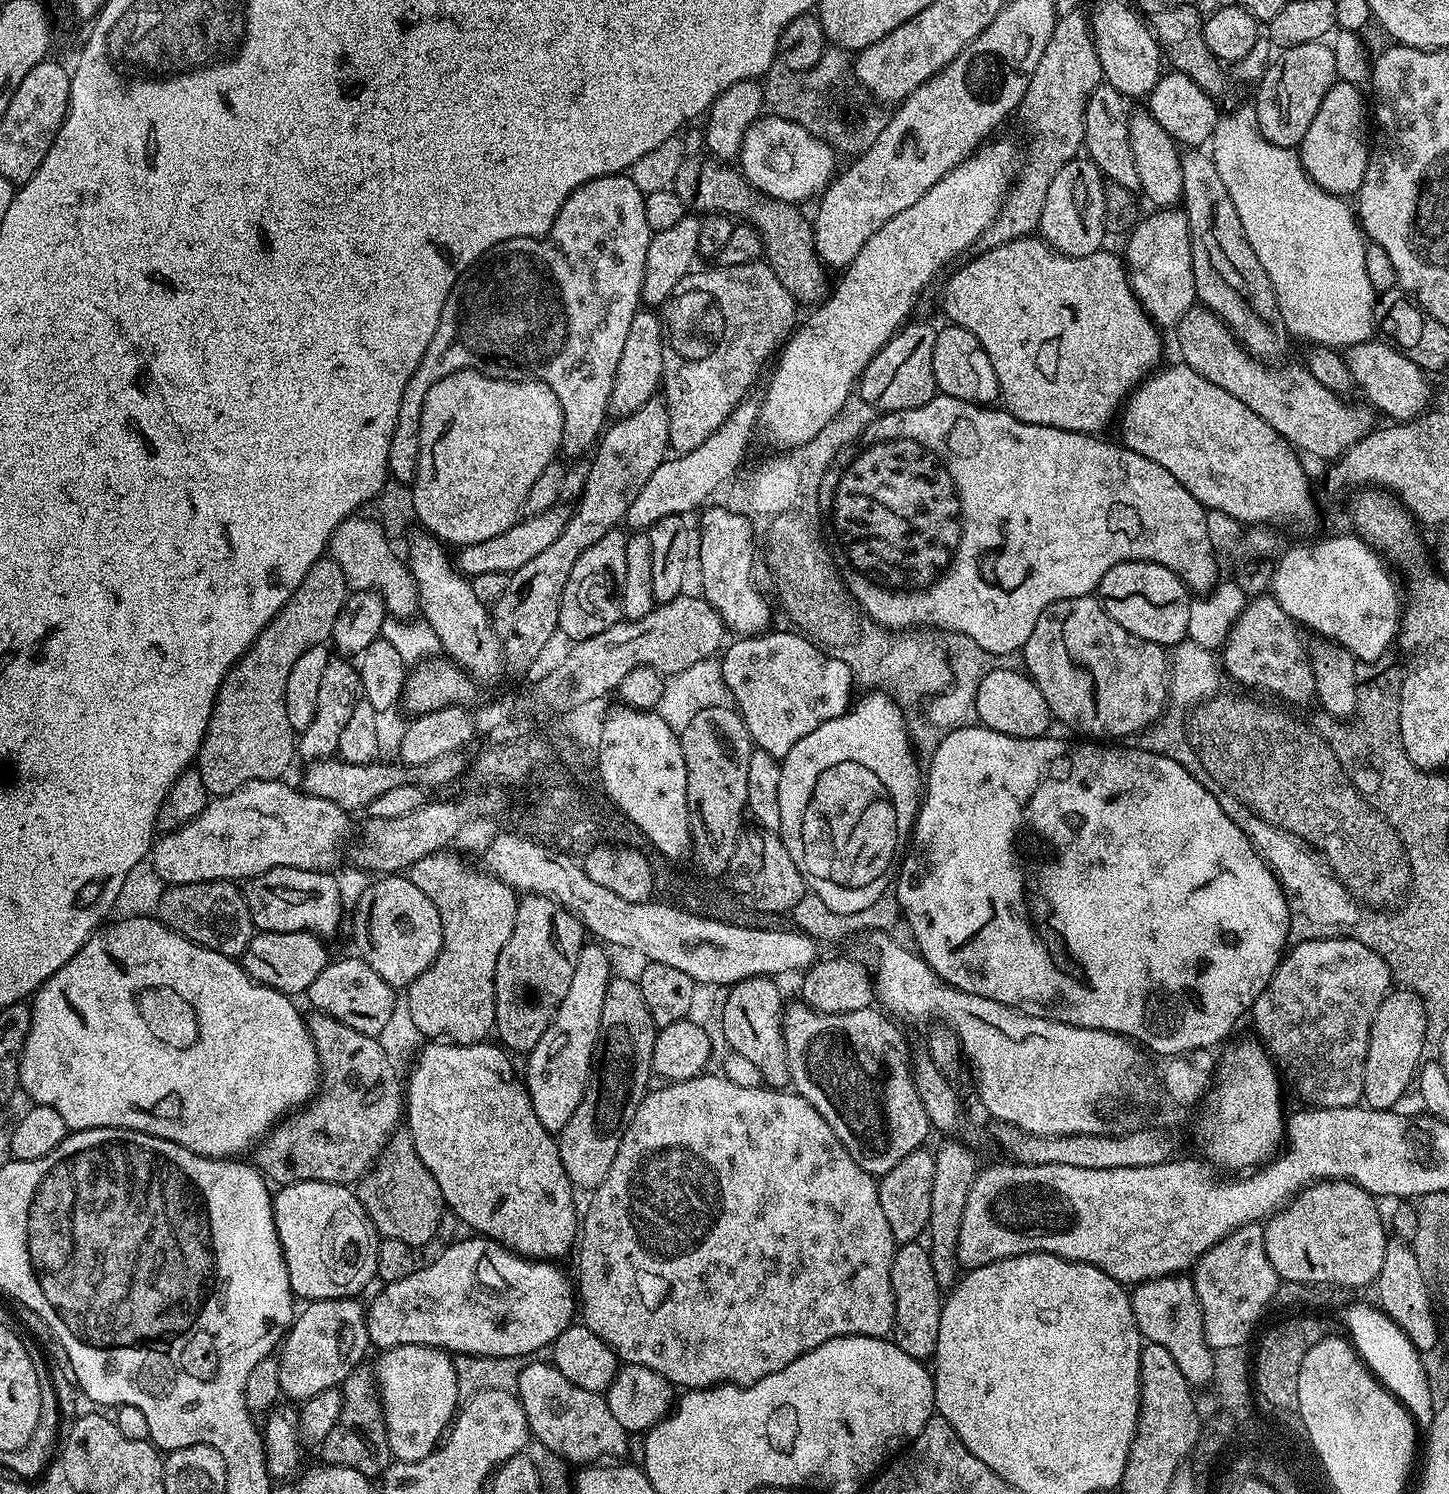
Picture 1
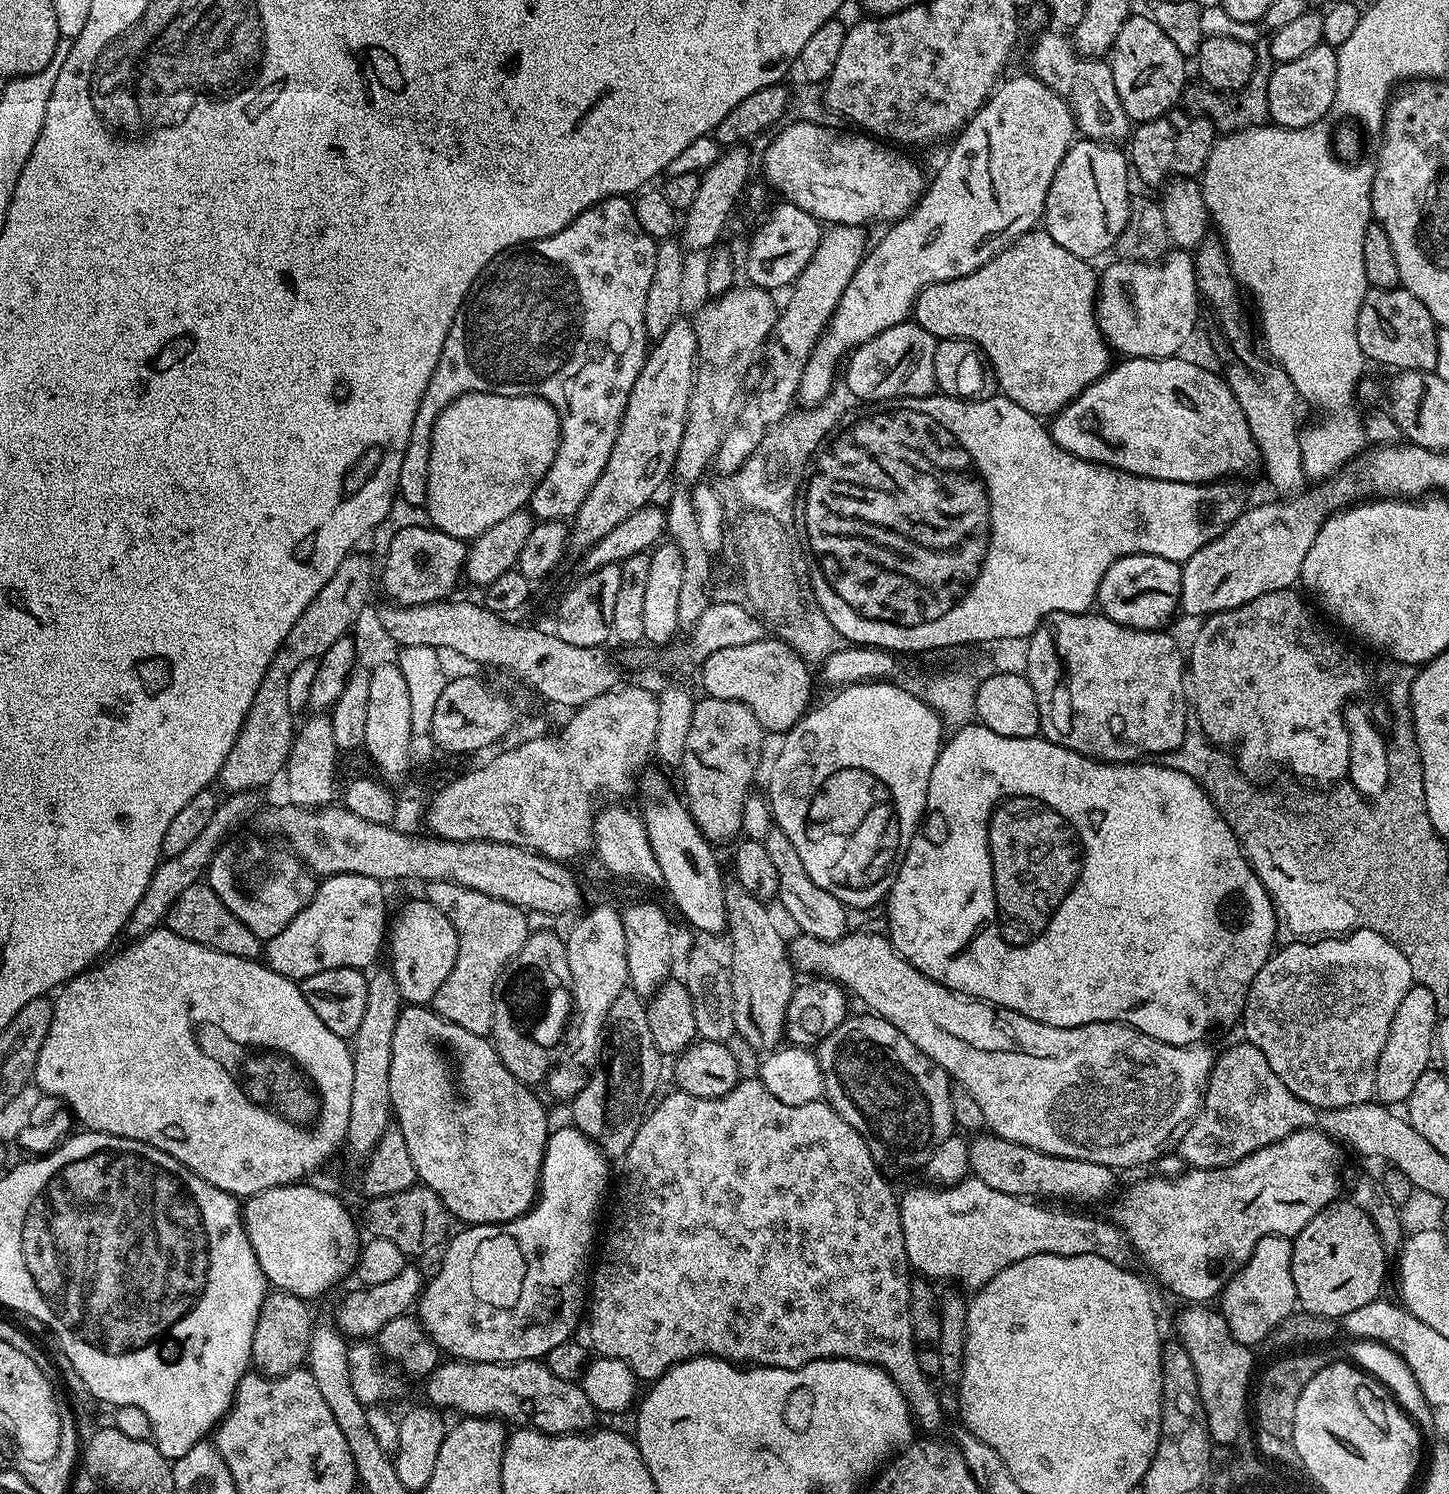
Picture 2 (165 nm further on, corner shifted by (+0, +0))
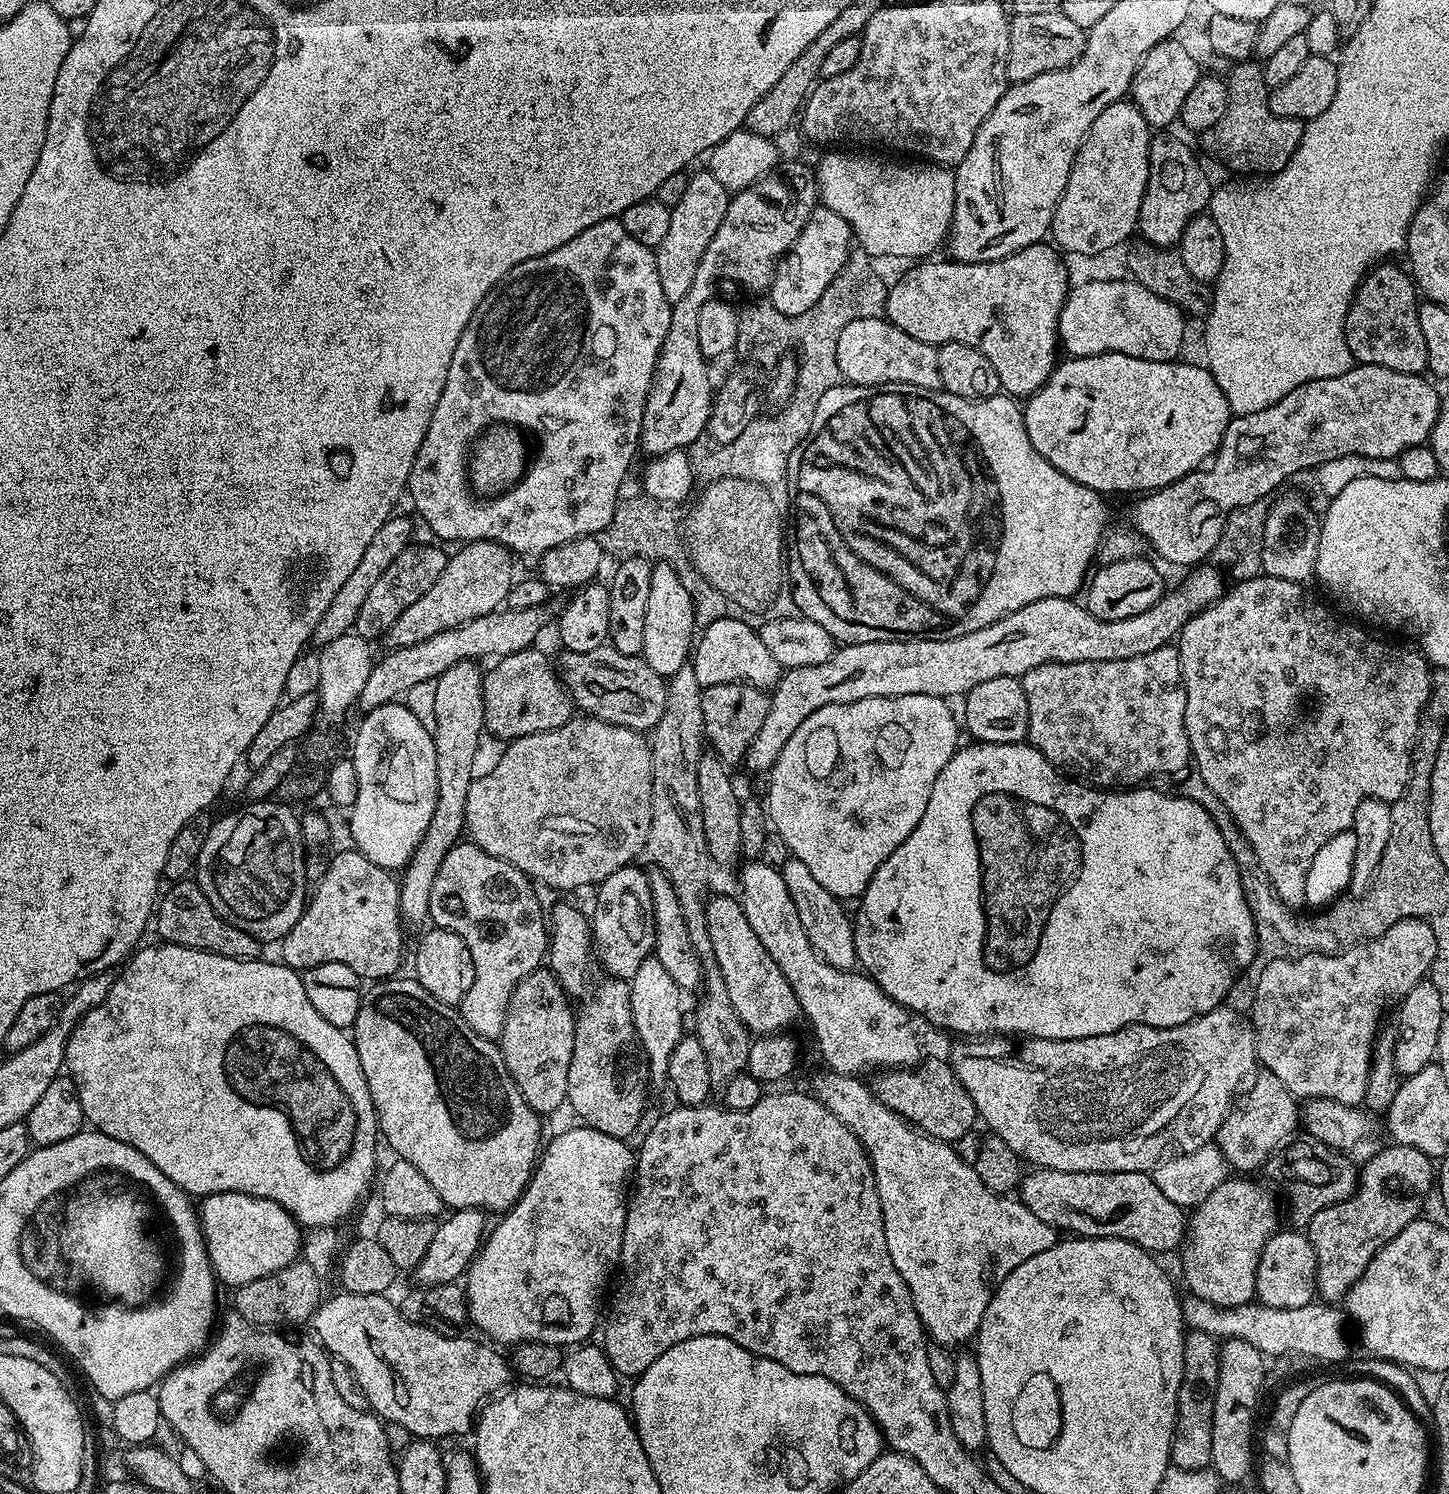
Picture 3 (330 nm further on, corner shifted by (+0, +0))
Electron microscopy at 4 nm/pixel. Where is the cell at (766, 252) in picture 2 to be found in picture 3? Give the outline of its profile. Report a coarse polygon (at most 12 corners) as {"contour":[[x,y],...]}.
{"contour":[[818,206],[776,264],[766,296],[788,316],[826,294],[852,228]]}

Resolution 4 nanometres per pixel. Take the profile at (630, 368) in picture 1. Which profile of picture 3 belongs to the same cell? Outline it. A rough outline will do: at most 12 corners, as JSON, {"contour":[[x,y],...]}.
{"contour":[[691,173],[656,247],[662,294],[690,290],[730,194]]}

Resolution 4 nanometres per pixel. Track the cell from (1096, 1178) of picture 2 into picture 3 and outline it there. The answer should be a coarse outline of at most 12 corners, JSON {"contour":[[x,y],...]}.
{"contour":[[1036,1168],[1018,1199],[1076,1238],[1150,1253],[1186,1239],[1186,1212],[1148,1172]]}

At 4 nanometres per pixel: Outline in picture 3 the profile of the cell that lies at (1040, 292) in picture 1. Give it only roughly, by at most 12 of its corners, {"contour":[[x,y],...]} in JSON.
{"contour":[[1051,243],[913,263],[884,316],[986,354],[1027,398],[1058,363],[1068,272]]}

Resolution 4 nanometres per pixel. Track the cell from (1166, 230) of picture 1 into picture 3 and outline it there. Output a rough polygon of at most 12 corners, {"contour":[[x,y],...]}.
{"contour":[[1131,278],[1065,298],[1069,357],[1175,361],[1185,313]]}

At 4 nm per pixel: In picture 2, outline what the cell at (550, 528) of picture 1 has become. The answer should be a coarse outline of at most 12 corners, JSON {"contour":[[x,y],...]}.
{"contour":[[433,527],[398,531],[384,553],[389,601],[447,599],[467,543]]}

